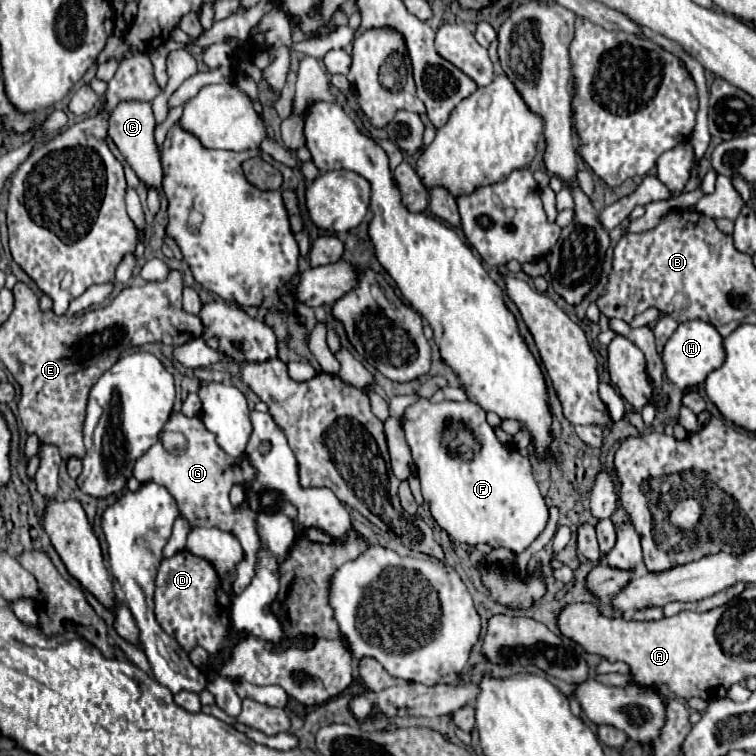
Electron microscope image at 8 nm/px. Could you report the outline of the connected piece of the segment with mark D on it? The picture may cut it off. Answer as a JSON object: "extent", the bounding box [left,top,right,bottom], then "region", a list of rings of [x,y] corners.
{"extent":[155,551,231,655],"region":[[[179,551],[173,557],[163,557],[157,573],[155,617],[159,625],[173,635],[185,651],[201,645],[209,655],[219,653],[229,645],[231,629],[231,597],[221,589],[217,571],[193,553]]]}

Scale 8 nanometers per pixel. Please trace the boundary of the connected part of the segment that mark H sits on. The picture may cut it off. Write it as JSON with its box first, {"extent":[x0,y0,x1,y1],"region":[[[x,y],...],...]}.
{"extent":[663,321,725,389],"region":[[[687,321],[677,327],[677,331],[671,335],[663,349],[663,363],[665,373],[671,383],[675,383],[679,389],[689,389],[707,379],[707,375],[715,369],[719,369],[725,361],[725,349],[723,349],[723,337],[717,333],[717,329],[705,321]]]}

